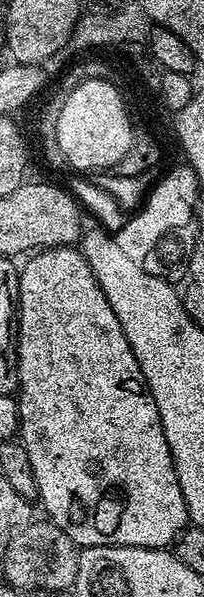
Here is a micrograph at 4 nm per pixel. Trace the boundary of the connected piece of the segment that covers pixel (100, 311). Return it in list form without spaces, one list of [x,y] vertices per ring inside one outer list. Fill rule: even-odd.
[[[68,245],[46,247],[35,252],[26,266],[21,266],[16,286],[16,348],[18,350],[18,390],[16,400],[22,428],[20,443],[28,451],[28,459],[32,463],[32,471],[36,475],[38,497],[46,508],[51,522],[63,529],[79,547],[92,545],[123,545],[133,549],[166,549],[177,542],[183,529],[187,528],[188,518],[184,495],[180,491],[180,479],[176,475],[176,467],[172,459],[172,451],[168,447],[168,439],[164,439],[164,427],[160,423],[160,415],[156,411],[156,403],[150,398],[146,382],[142,380],[142,372],[132,355],[132,349],[116,313],[108,303],[88,259],[84,259],[81,248]]]

